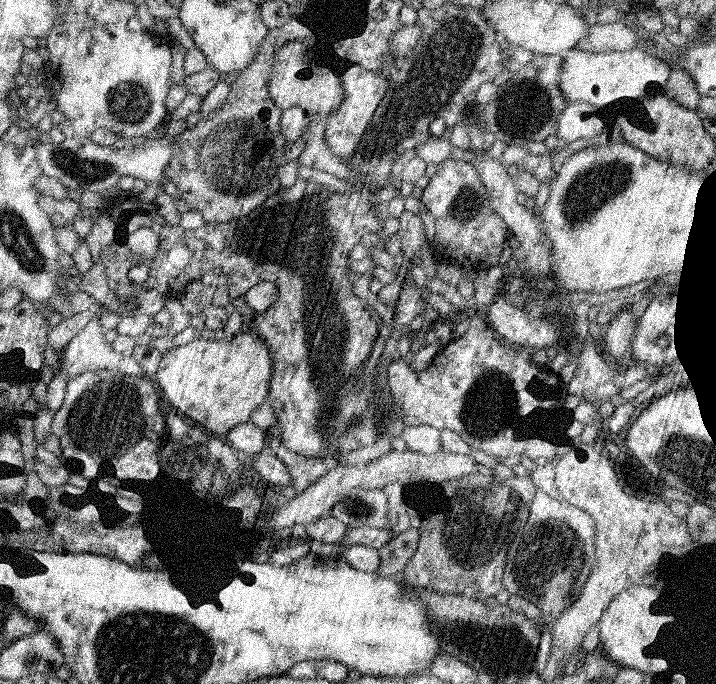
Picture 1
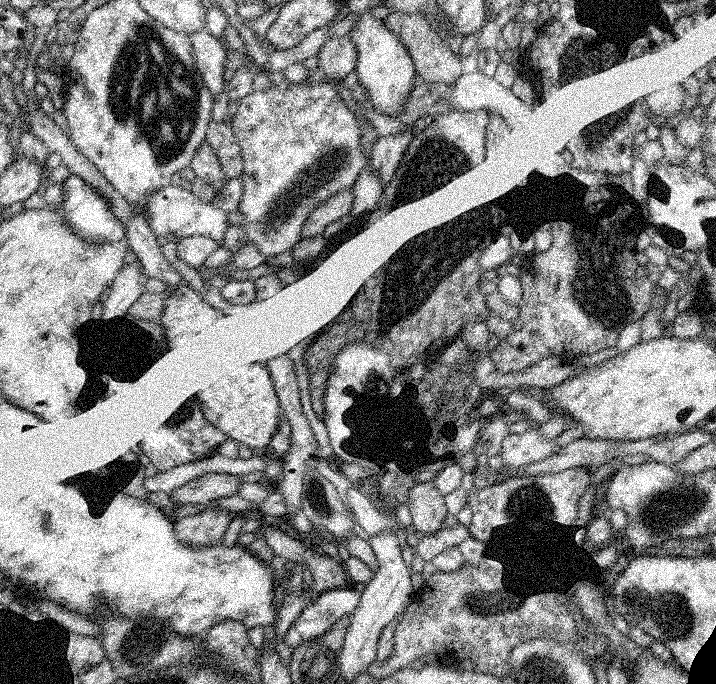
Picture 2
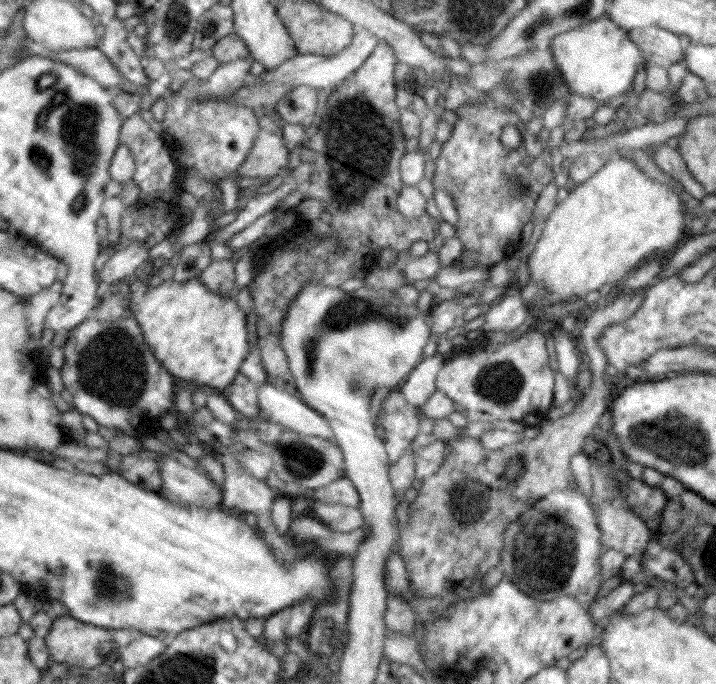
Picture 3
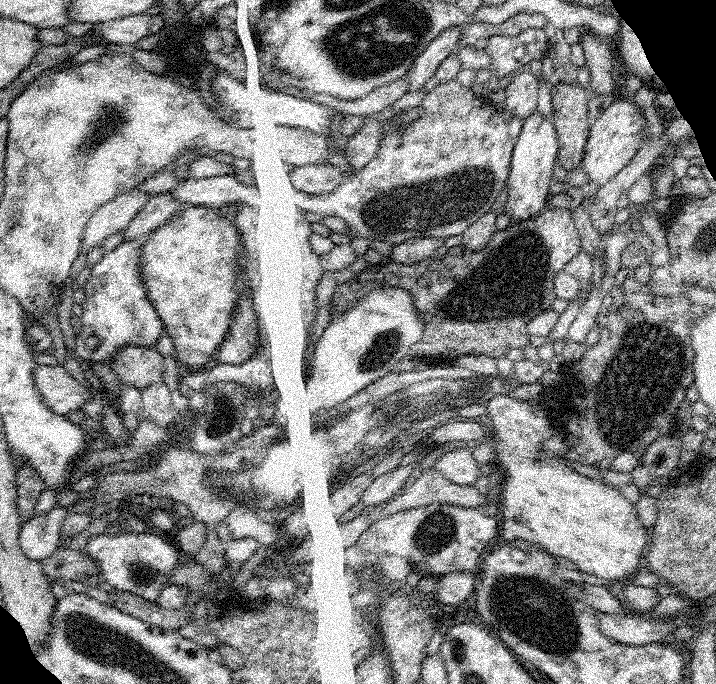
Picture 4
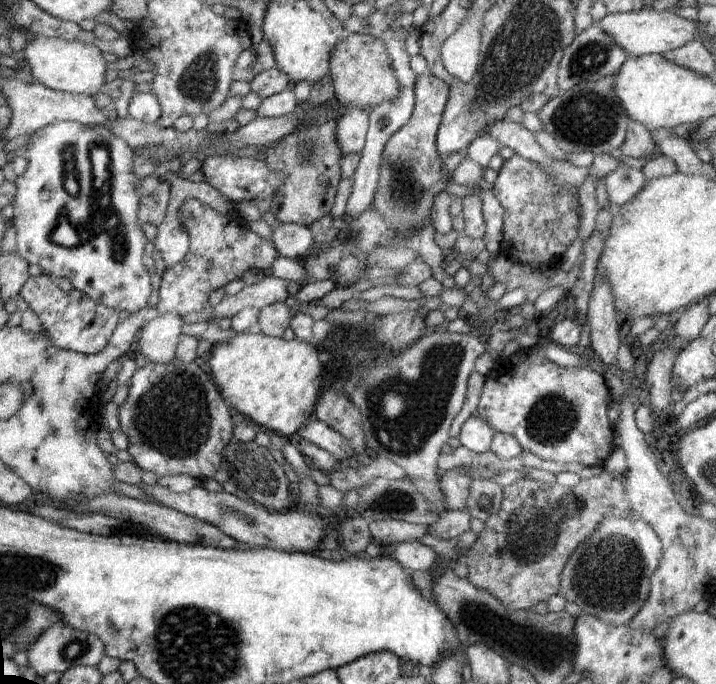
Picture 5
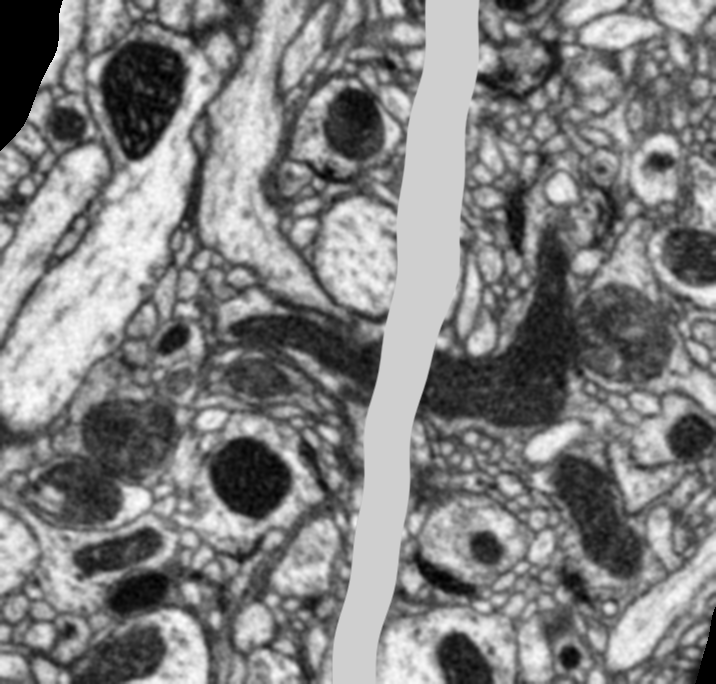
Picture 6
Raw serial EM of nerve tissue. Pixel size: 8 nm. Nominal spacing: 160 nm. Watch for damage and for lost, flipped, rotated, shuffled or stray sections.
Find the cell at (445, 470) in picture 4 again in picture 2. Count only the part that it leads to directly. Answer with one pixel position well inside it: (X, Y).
(519, 450)

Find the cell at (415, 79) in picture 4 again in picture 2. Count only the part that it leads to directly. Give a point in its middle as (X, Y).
(210, 55)

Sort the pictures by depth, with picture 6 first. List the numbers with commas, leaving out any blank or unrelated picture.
6, 1, 5, 3, 2, 4

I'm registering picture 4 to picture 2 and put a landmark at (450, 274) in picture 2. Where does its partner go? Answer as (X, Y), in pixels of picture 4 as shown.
(498, 323)

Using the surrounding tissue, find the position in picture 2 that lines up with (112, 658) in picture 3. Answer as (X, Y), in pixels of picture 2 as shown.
(97, 671)

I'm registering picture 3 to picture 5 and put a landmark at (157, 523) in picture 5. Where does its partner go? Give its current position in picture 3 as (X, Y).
(90, 460)

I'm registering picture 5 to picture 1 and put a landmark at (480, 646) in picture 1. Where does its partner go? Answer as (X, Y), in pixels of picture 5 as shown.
(535, 648)

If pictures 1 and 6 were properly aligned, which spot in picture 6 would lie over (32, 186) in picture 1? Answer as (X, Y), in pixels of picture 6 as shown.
(647, 116)

